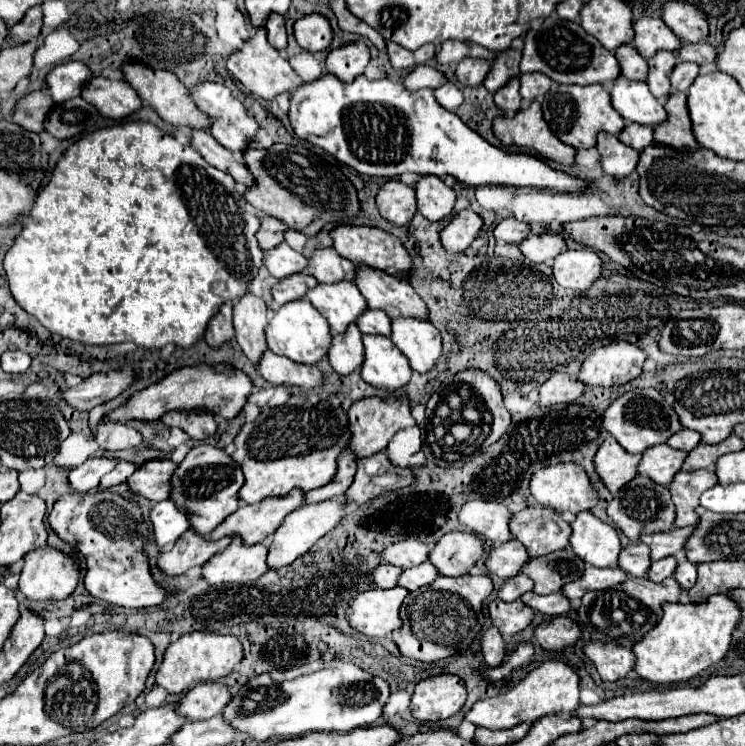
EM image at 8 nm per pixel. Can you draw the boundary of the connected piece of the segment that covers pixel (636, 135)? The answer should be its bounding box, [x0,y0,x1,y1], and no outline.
[618,123,654,153]

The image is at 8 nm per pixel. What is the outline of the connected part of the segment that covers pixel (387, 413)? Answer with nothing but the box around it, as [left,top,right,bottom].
[346,397,416,459]

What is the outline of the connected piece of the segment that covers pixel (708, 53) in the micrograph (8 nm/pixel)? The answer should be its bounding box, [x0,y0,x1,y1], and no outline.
[676,41,718,65]

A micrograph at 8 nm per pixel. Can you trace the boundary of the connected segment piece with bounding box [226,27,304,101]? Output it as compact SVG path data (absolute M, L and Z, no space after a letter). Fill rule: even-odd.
M260 27L258 33L252 39L248 39L240 51L230 55L226 67L228 67L230 75L234 75L250 93L254 93L256 97L268 99L268 101L272 101L280 93L292 93L294 89L298 89L304 83L296 75L296 71L290 67L290 63L284 57L280 57L280 53L266 41L264 27Z

